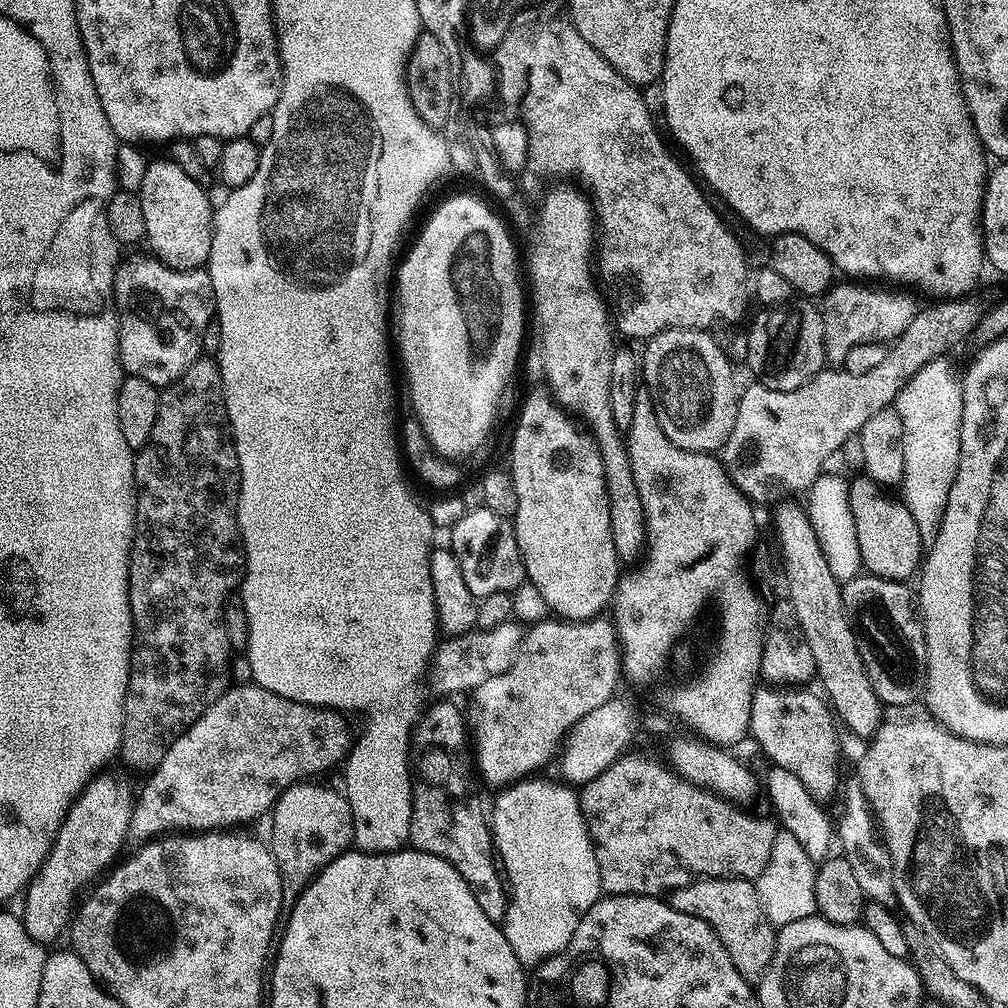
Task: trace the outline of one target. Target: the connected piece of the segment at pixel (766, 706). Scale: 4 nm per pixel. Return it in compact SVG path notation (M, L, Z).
M763 686L757 687L752 693L752 705L750 706L750 736L751 739L756 739L756 744L773 760L775 767L782 772L789 772L794 774L794 778L798 778L798 782L802 782L805 792L808 793L809 797L814 800L821 802L828 802L832 794L837 793L838 784L836 788L836 728L837 725L834 723L833 713L830 711L829 705L826 703L823 695L817 694L815 696L812 692L807 692L807 687L804 686Z

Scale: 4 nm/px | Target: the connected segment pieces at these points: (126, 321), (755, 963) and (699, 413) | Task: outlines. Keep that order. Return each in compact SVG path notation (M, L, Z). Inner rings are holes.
M125 259L116 270L114 295L116 319L120 322L120 367L129 376L141 376L151 384L167 386L174 383L194 361L201 359L203 332L208 324L213 323L216 295L210 274L204 268L179 272L166 267L161 260L147 259Z
M706 878L671 893L670 903L674 910L682 914L702 918L702 922L706 922L706 926L714 930L714 934L730 954L734 970L742 974L747 984L759 985L774 958L778 928L770 922L770 918L766 918L766 910L762 910L762 902L758 898L758 890L753 881Z
M668 328L647 341L643 345L644 356L642 352L642 380L648 383L645 384L646 391L652 396L652 405L666 438L670 438L670 442L682 450L705 454L719 453L724 447L730 430L734 430L738 399L732 364L712 334L698 328Z

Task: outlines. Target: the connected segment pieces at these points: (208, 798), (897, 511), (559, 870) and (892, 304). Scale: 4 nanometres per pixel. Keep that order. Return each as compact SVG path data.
M254 682L248 684L240 684L229 687L218 698L218 702L214 702L214 706L210 706L202 714L202 718L198 718L198 722L194 722L194 726L190 726L190 730L186 730L186 734L182 734L178 738L178 742L174 742L174 746L170 746L170 750L166 750L166 754L162 758L162 762L158 762L156 768L151 769L148 781L144 784L144 790L136 799L136 809L132 812L131 835L144 836L140 838L156 838L161 834L167 833L169 830L187 830L189 833L197 832L215 832L217 830L232 830L237 826L248 826L251 820L256 820L259 816L267 817L271 813L281 794L291 787L297 781L307 781L309 778L319 777L319 772L328 772L332 767L341 763L342 757L346 752L346 744L340 741L340 736L344 736L348 732L348 728L343 724L341 717L337 713L327 708L313 708L306 704L296 704L290 698L282 698L278 694L270 694L270 690L259 688Z
M858 474L857 476L858 477L856 477L852 482L851 480L849 481L849 484L846 488L846 495L848 497L848 505L850 506L851 518L855 526L855 536L858 538L861 567L869 575L880 577L883 580L898 581L900 583L909 581L909 577L912 574L914 576L919 571L919 568L921 567L924 558L924 545L921 542L921 534L918 533L917 523L914 522L913 515L910 514L909 508L904 505L903 501L900 501L899 499L892 500L884 496L882 494L883 489L878 484L869 479L867 476L863 474Z
M525 778L518 780L513 784L507 785L496 796L496 801L490 807L490 827L492 829L492 843L496 849L499 863L502 865L503 875L506 877L507 883L510 885L510 903L508 913L505 916L502 927L506 938L510 942L510 950L514 950L514 954L518 958L518 962L525 966L540 966L545 961L560 955L568 943L572 940L574 930L578 930L578 922L586 914L586 910L590 910L590 906L594 906L594 902L600 899L602 889L600 887L600 871L598 870L598 862L596 861L596 845L592 843L592 836L588 832L588 823L584 821L584 815L580 809L580 797L567 783L559 782L555 784L552 780L536 780L540 778Z
M872 282L844 283L848 284L833 283L822 297L827 359L832 362L846 359L848 352L862 347L863 344L887 345L900 336L906 326L910 326L918 311L918 303L911 296L913 293L903 287L875 288L872 285L875 283Z

